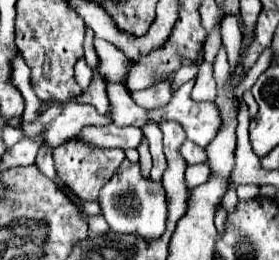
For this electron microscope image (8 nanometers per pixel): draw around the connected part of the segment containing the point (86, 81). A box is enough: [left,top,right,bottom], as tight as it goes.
[74,57,92,89]

